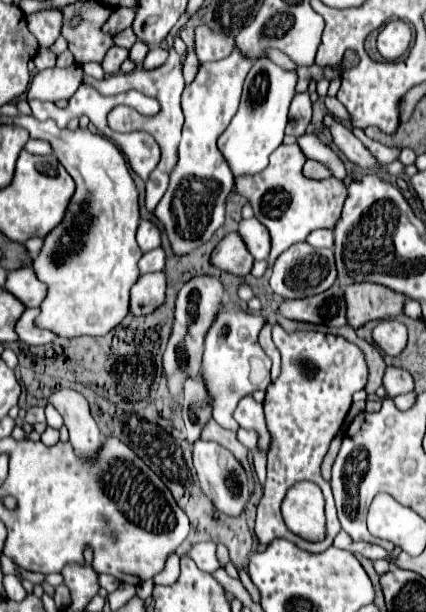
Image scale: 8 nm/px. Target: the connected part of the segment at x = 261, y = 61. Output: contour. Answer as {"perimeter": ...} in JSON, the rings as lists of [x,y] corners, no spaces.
{"perimeter":[[[268,56],[254,60],[244,82],[240,110],[236,112],[224,134],[218,138],[218,148],[226,156],[226,162],[230,164],[234,176],[256,174],[268,166],[270,154],[282,144],[284,128],[288,122],[288,106],[296,94],[296,82],[296,70],[284,70]]]}

